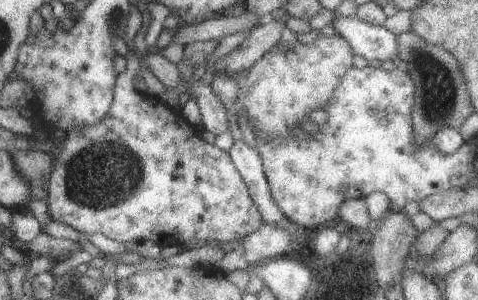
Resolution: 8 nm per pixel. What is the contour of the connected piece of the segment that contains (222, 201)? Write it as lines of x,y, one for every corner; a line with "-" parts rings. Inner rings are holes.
130,53
126,57
127,68
121,72
116,79
114,87
114,98
112,106
109,108
107,115
99,123
92,126
85,126
72,129
66,133
66,140
61,146
53,146
51,141
41,147
43,151
51,152
54,155
55,167
53,167
50,178
47,181
48,208
51,220
60,221
77,229
77,231
85,233
87,237
94,233
103,233
105,237
118,242
126,241
153,241
155,245
162,248
168,245
183,245
185,241
197,239
197,241
219,241
220,243
238,241
240,237
246,237
250,233
257,231
263,224
261,214
255,203
249,195
247,186
243,178
239,175
237,168
233,165
229,154
225,150
221,150
215,144
209,144
201,138
200,131
188,123
188,120
177,111
174,107
170,107
159,96
139,92
133,87
133,78
138,74
140,63
138,62
137,53

